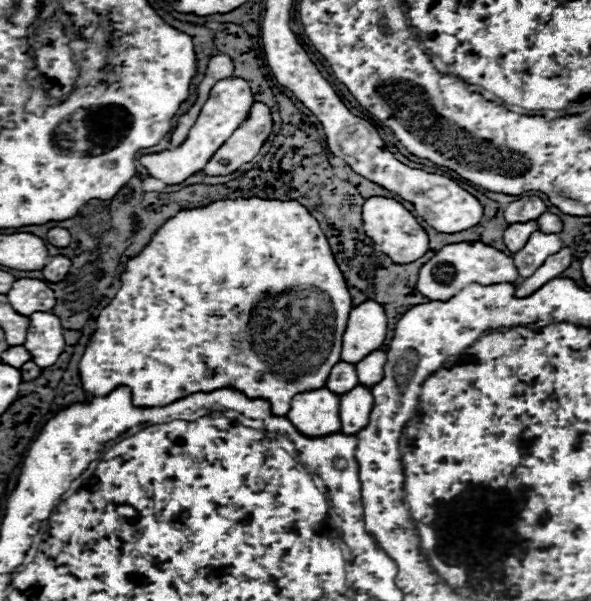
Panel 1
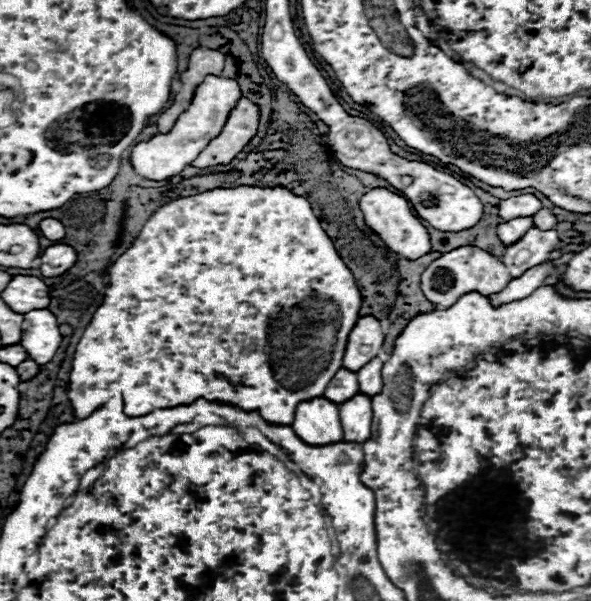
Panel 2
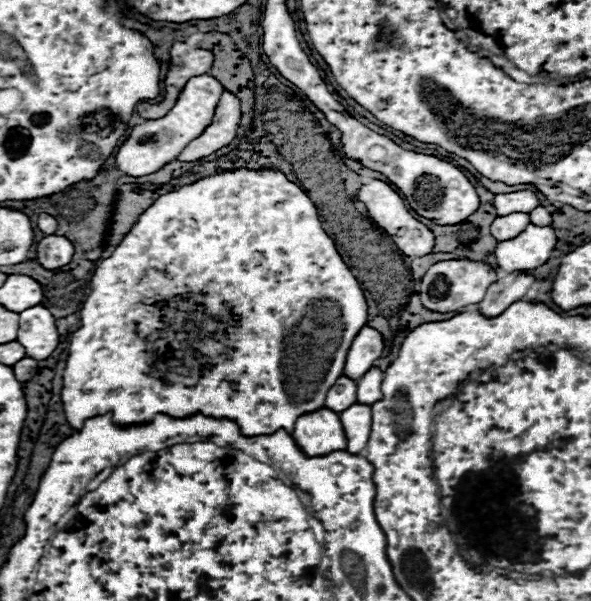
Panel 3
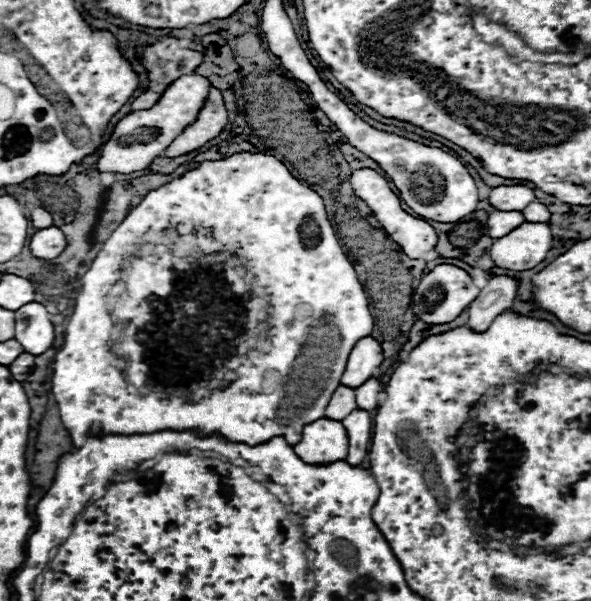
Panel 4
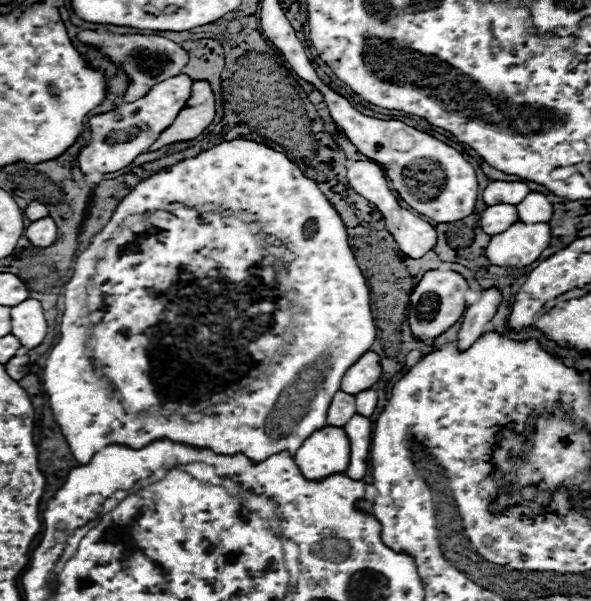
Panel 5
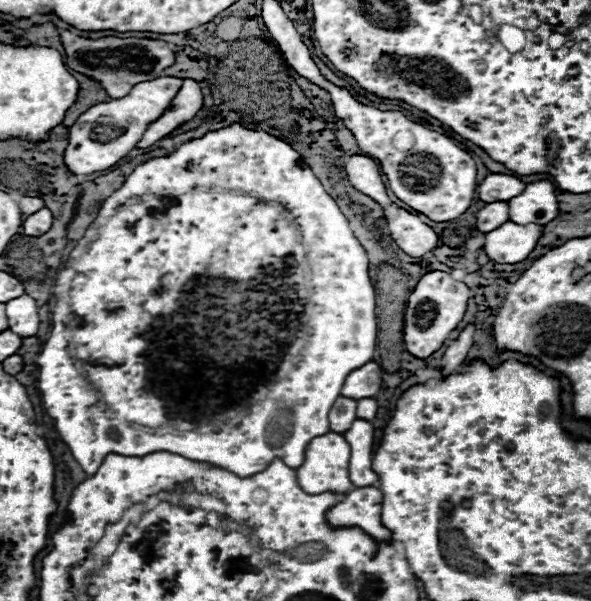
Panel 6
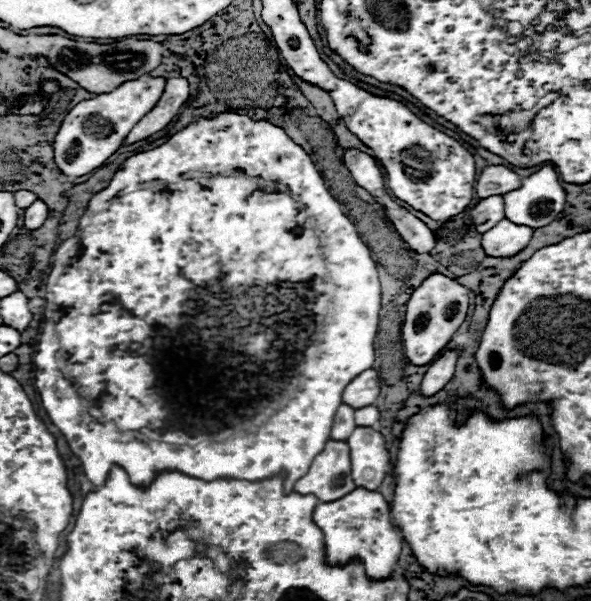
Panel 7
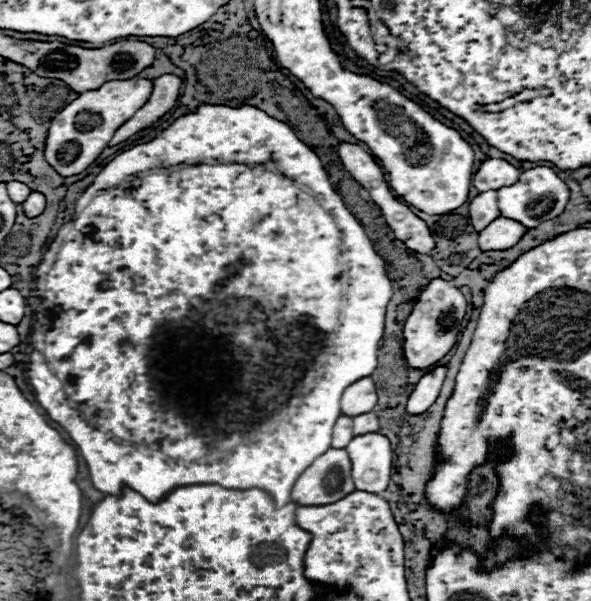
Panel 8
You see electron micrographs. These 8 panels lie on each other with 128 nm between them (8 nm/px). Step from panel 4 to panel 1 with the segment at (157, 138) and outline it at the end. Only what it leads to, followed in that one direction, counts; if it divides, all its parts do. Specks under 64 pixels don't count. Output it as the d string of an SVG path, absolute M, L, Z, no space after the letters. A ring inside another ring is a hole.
M224 78L212 86L212 92L208 100L204 102L204 108L200 110L200 116L188 132L188 140L180 144L180 148L166 148L162 152L142 154L140 164L148 170L148 174L156 180L162 180L164 184L178 184L184 182L188 176L200 172L204 164L210 160L210 156L232 136L232 132L238 128L238 124L248 116L250 106L254 98L250 92L250 86L242 78Z

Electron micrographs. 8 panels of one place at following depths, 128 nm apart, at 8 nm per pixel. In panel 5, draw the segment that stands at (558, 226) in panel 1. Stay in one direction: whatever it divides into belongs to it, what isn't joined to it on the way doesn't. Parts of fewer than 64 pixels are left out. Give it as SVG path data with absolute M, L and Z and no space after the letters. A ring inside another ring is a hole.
M530 192L520 204L516 204L516 212L520 216L520 222L534 224L538 220L550 222L550 218L554 214L554 208L552 208L552 202L548 200L546 194Z

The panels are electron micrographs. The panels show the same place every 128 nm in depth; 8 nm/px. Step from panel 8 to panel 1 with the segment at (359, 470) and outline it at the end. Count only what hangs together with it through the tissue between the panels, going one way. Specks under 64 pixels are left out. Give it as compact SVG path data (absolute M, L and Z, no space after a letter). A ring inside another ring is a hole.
M356 386L352 392L346 392L340 396L340 422L342 422L342 432L348 436L358 434L370 418L374 406L374 396L368 388Z

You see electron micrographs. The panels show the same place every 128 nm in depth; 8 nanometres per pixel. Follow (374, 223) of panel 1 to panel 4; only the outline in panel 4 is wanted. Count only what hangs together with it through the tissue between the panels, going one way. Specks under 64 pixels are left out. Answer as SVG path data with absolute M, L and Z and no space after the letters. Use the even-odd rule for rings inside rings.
M360 168L360 170L354 170L354 172L352 172L350 184L352 184L352 188L354 188L354 194L356 194L358 198L362 198L362 200L370 206L370 210L372 210L374 216L376 216L376 220L384 226L384 230L390 234L390 238L392 238L396 244L400 244L400 248L404 250L404 254L406 254L408 258L420 260L420 258L424 258L428 252L434 250L436 240L438 240L438 238L436 238L436 230L434 230L428 222L424 222L424 220L420 220L420 218L414 218L414 216L410 216L408 212L402 210L398 196L390 190L390 184L388 184L388 180L386 180L384 176L380 176L376 170Z

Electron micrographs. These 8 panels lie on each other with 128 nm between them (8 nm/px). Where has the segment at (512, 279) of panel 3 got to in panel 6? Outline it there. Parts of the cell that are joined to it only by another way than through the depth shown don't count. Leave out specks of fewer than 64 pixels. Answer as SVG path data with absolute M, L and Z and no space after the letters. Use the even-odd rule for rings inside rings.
M466 326L460 332L460 336L454 342L450 342L450 346L446 348L446 352L444 352L442 360L440 360L440 372L442 372L444 378L450 376L452 372L456 372L458 366L464 362L468 350L472 346L472 334L474 334L474 328Z

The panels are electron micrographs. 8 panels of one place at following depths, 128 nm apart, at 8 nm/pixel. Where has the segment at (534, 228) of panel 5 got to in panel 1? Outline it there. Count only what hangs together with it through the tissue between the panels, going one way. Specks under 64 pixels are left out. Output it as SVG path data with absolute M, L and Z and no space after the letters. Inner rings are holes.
M540 230L532 232L528 242L524 244L522 250L512 254L512 260L516 264L516 270L522 278L528 278L534 274L536 268L544 264L544 260L552 254L556 254L562 248L562 240L558 234L544 234Z

